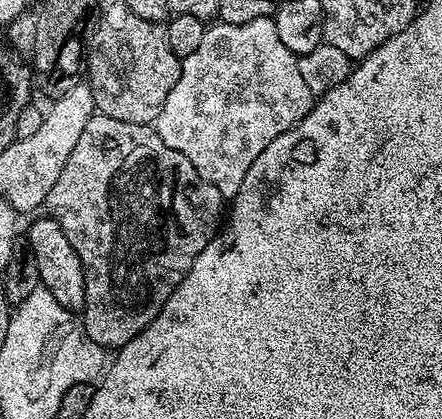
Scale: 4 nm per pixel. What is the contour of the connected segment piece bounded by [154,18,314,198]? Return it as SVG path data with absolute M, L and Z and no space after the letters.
M258 18L245 24L216 22L205 27L198 50L183 57L178 82L174 82L174 90L170 90L170 98L166 98L166 106L162 106L162 114L154 127L162 142L178 150L178 154L186 154L194 170L213 184L221 196L234 198L242 186L242 178L246 178L246 170L254 166L254 158L258 158L278 134L286 134L286 130L302 122L313 103L314 93L302 79L298 57L282 46L275 19Z

